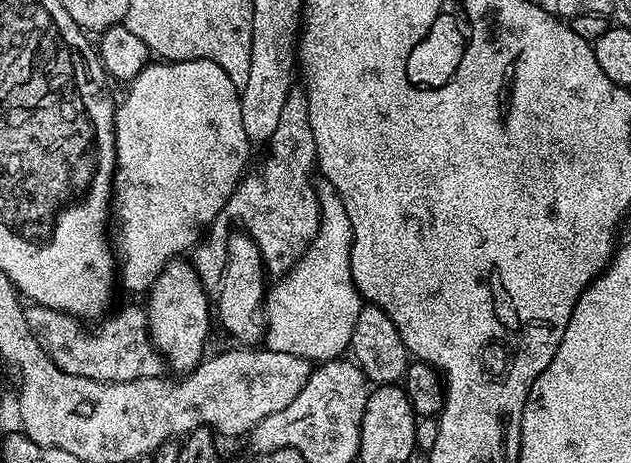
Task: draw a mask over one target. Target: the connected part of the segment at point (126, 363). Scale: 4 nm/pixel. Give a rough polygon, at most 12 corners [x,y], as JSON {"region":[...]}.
{"region":[[141,306],[99,322],[26,307],[64,373],[100,383],[159,378]]}

